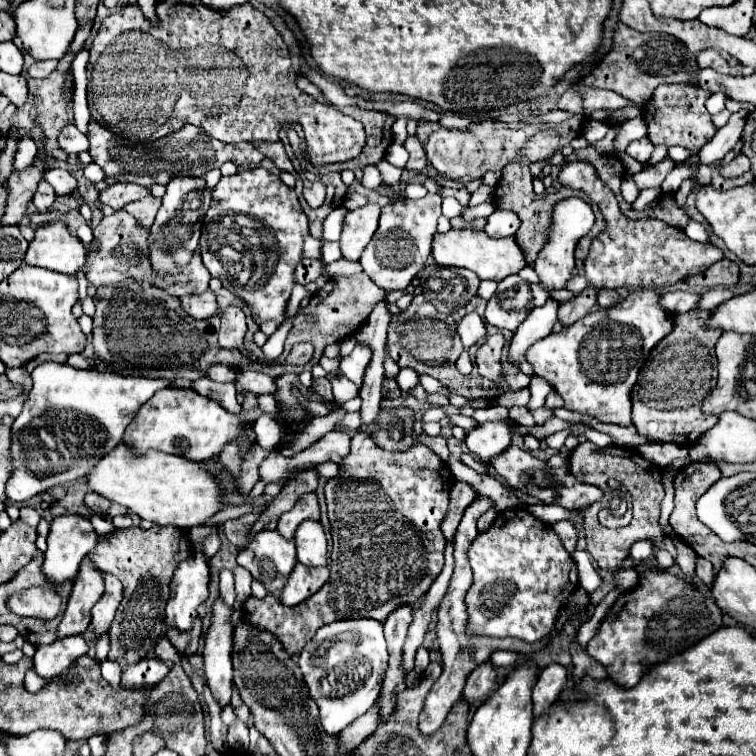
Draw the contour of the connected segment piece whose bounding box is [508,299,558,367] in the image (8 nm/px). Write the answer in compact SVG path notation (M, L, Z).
M548 299L542 307L536 307L524 319L524 323L520 323L520 327L516 329L512 343L508 347L508 355L510 355L512 365L520 367L520 357L528 351L528 347L532 343L536 343L538 339L552 333L552 327L556 323L556 309L558 309L558 301Z

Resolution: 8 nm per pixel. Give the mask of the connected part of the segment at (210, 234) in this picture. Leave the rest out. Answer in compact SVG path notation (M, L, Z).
M264 167L238 171L236 175L222 177L218 185L212 189L212 203L204 217L202 237L200 237L200 255L212 277L220 279L226 289L230 289L236 297L246 301L252 317L256 319L262 333L272 335L282 323L288 307L290 293L296 285L294 271L302 261L302 245L304 237L310 235L308 217L304 215L298 195L294 189L286 187L280 177L272 175Z

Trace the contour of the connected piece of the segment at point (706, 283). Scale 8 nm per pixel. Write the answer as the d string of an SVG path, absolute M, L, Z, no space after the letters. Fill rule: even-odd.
M720 259L718 263L714 263L712 267L708 267L708 271L700 273L700 275L692 275L686 279L686 283L702 287L702 289L712 289L712 287L732 287L738 283L738 265L730 259Z

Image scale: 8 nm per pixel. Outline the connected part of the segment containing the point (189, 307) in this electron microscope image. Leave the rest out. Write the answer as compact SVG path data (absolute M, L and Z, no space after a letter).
M208 289L202 295L184 295L180 297L182 309L192 315L194 319L210 319L218 311L218 301L216 295Z

